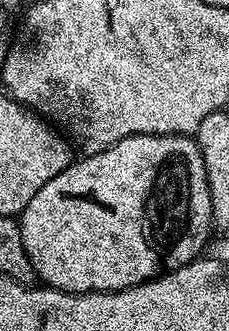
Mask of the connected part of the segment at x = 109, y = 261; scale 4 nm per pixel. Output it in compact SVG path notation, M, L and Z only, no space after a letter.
M130 136L113 146L100 152L93 152L82 157L72 159L71 165L57 178L45 182L33 198L29 198L29 206L18 217L21 230L21 242L25 242L25 254L29 254L29 262L33 262L36 277L46 287L56 288L62 292L119 292L122 288L132 288L146 280L153 280L162 276L164 272L171 272L186 264L192 264L204 255L203 247L213 233L211 218L211 191L209 178L205 170L205 158L201 158L199 144L191 136Z

